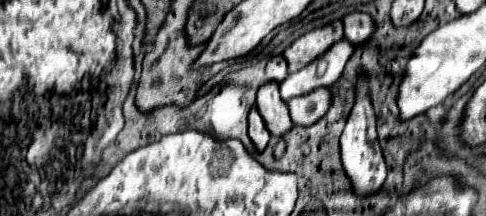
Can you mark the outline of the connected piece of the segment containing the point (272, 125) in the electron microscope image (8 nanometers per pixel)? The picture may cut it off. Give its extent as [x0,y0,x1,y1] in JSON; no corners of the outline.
[257,83,293,137]

